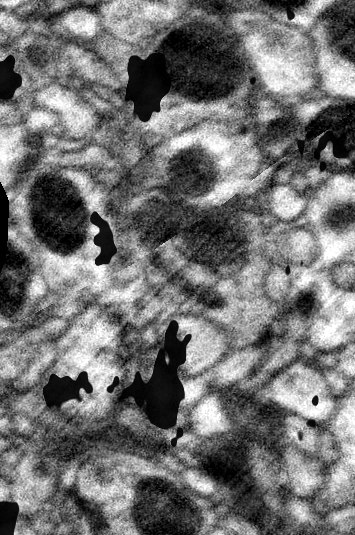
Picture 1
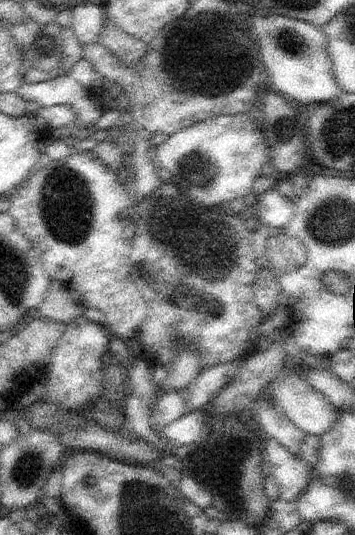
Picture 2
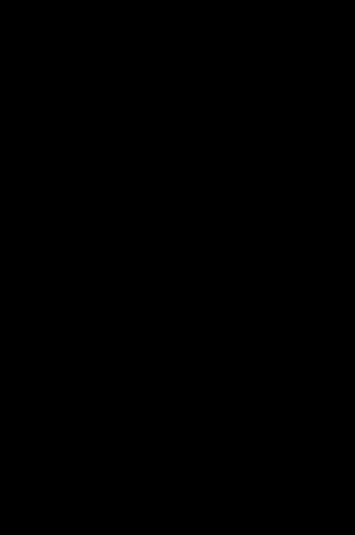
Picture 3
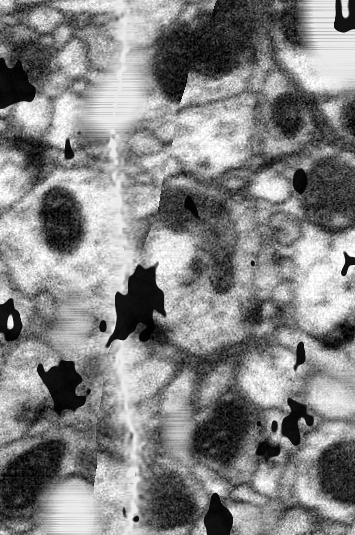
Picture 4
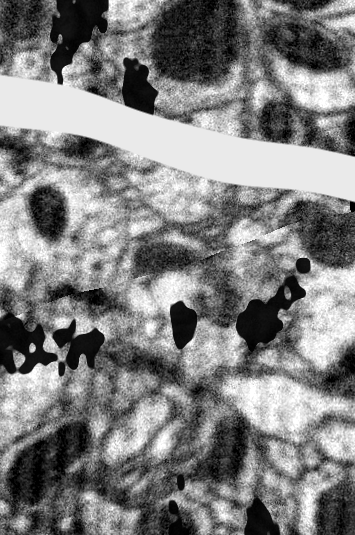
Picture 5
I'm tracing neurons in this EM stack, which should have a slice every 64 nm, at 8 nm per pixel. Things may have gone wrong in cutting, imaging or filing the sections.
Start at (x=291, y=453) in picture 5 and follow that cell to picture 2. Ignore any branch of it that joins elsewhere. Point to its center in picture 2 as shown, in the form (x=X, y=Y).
(x=293, y=474)

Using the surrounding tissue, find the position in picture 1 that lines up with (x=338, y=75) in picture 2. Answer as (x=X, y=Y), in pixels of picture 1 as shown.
(x=328, y=81)

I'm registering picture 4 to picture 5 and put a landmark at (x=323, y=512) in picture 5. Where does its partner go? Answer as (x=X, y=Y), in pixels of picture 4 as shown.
(x=320, y=470)

